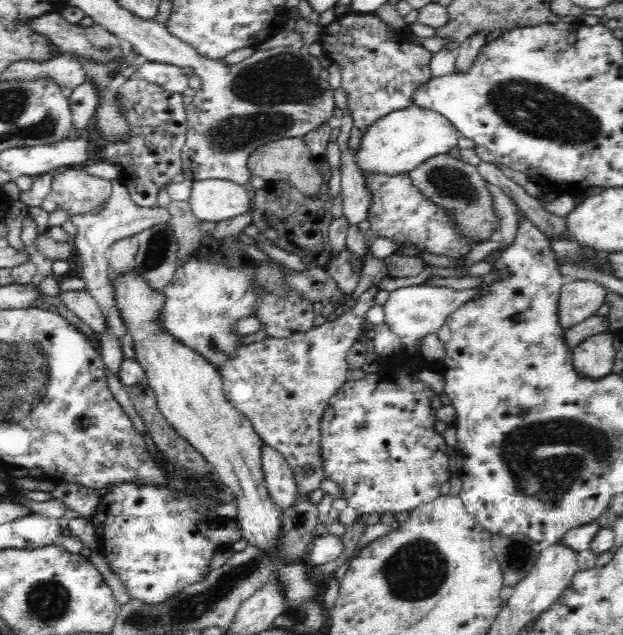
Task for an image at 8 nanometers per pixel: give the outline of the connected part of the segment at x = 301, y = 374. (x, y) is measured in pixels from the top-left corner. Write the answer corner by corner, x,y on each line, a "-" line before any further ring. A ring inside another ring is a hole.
374,285
364,291
364,294
358,295
350,309
339,311
338,319
327,320
321,326
313,327
304,334
294,334
286,339
269,337
260,343
244,345
238,349
232,361
228,361
219,369
225,398
251,421
260,439
280,452
288,462
292,476
296,480
298,499
306,499
311,492
320,489
322,480
326,479
320,422
330,398
346,383
348,353
358,342
357,338
362,334
360,326
366,321
368,310
376,305
375,299
379,292
380,289

